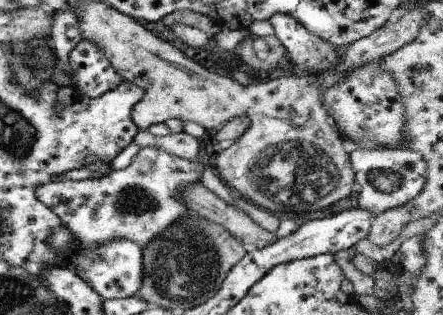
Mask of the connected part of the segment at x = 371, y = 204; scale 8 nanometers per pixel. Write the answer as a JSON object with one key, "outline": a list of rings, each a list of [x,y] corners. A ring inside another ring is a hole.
{"outline":[[[357,148],[349,155],[356,173],[356,183],[361,185],[361,190],[358,190],[358,207],[370,211],[374,216],[405,206],[423,189],[426,180],[426,163],[419,152],[409,148],[384,150]]]}

